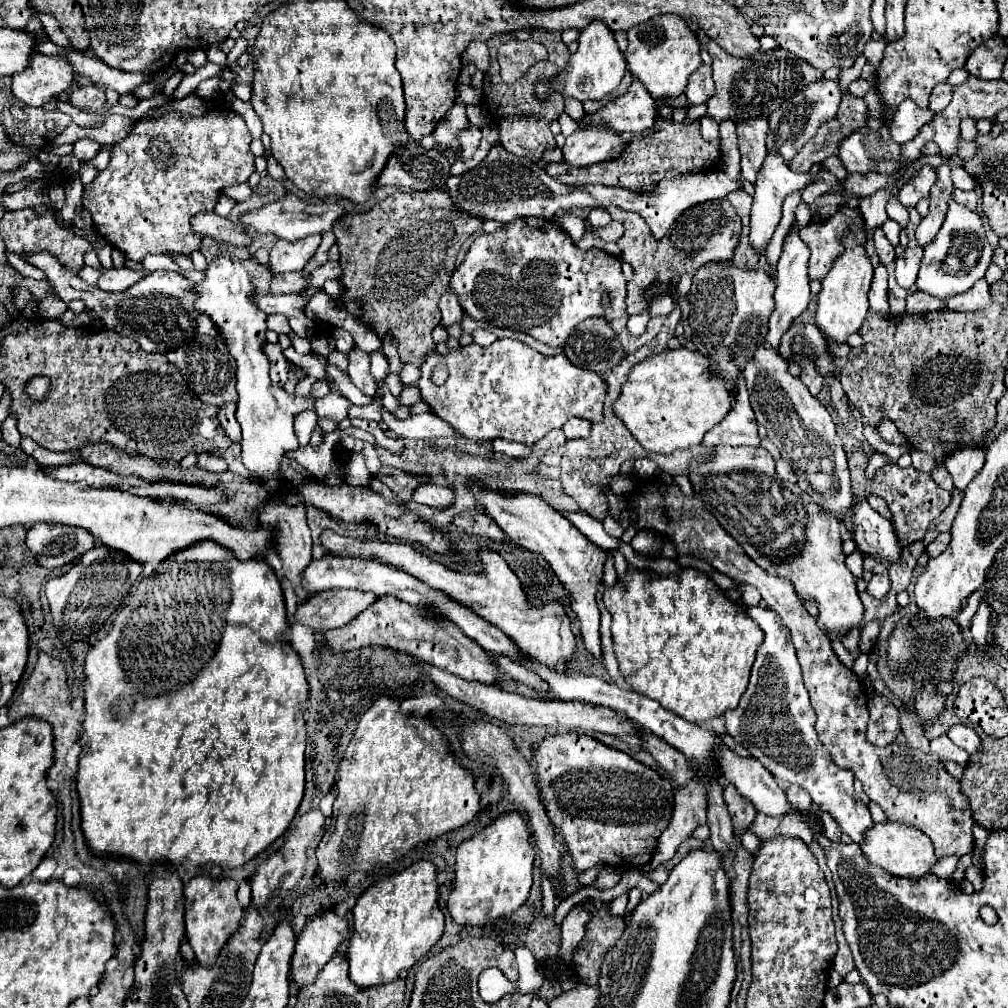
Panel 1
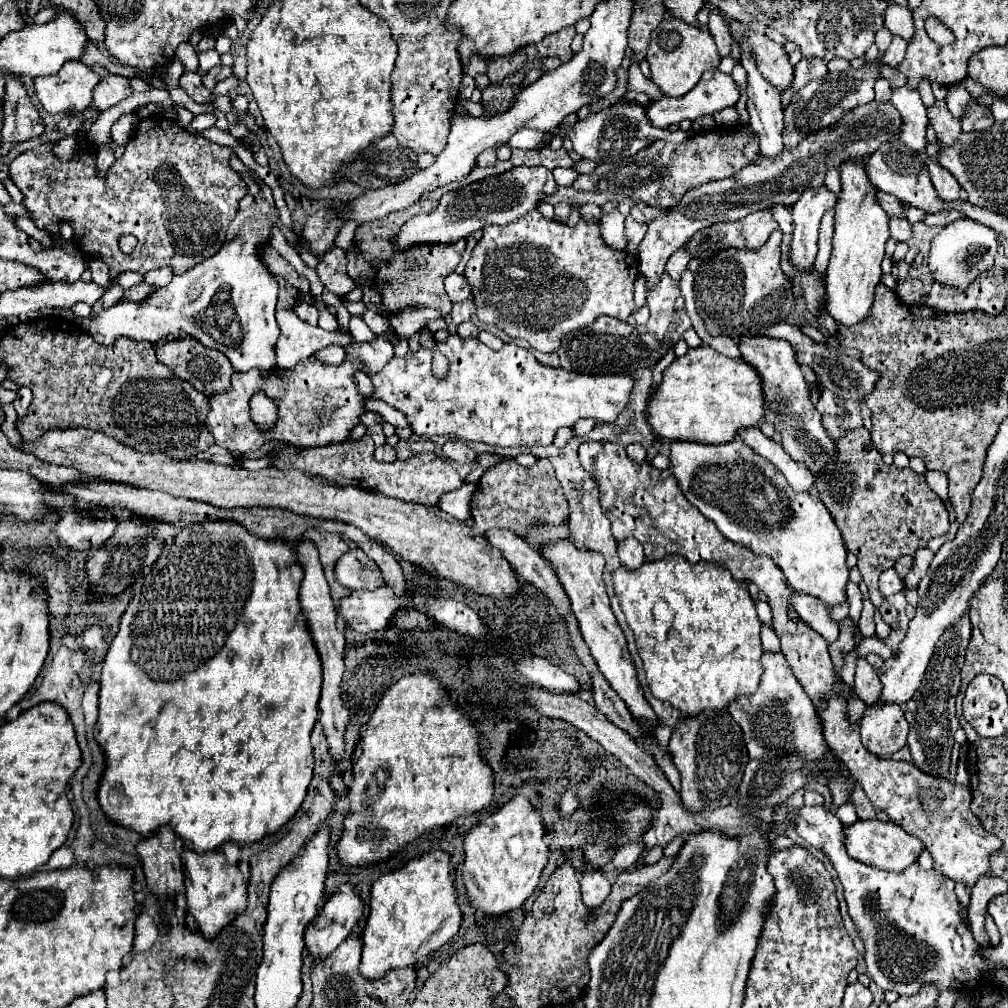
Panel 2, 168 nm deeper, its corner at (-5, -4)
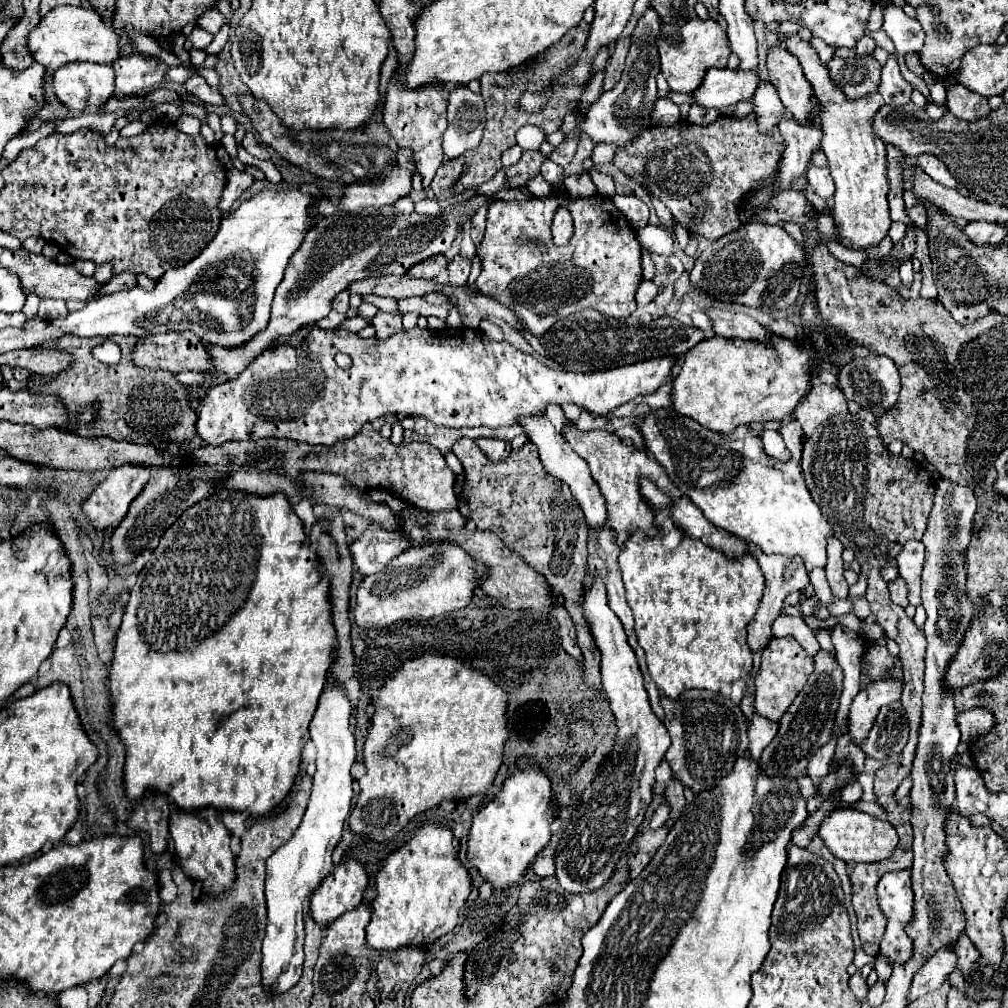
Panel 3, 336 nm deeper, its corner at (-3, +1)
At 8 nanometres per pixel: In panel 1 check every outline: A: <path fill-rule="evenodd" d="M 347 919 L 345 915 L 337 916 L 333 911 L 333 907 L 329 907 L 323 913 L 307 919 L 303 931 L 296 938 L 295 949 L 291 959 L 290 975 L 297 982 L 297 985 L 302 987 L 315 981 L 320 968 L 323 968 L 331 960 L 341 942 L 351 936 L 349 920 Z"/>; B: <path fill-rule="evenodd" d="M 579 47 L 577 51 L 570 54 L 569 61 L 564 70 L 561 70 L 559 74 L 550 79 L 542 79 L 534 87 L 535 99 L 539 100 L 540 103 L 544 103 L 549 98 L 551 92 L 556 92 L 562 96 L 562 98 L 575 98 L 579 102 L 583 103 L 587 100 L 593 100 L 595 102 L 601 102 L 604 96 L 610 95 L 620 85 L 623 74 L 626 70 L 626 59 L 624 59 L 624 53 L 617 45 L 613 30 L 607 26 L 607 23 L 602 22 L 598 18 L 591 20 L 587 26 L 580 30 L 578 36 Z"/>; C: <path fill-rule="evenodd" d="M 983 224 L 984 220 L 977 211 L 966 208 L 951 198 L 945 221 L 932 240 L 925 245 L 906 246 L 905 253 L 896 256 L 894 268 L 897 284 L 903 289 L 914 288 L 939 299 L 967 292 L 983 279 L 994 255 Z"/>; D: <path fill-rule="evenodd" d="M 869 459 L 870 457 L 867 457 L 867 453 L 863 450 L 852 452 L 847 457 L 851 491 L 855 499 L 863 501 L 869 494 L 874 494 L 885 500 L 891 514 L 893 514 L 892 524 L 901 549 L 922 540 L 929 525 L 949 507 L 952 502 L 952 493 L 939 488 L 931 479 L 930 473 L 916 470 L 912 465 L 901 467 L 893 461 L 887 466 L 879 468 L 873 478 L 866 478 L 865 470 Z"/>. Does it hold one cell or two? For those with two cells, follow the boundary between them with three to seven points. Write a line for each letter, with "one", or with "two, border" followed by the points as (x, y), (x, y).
A: one
B: one
C: two, border (922, 245), (919, 269), (913, 283), (914, 288)
D: one

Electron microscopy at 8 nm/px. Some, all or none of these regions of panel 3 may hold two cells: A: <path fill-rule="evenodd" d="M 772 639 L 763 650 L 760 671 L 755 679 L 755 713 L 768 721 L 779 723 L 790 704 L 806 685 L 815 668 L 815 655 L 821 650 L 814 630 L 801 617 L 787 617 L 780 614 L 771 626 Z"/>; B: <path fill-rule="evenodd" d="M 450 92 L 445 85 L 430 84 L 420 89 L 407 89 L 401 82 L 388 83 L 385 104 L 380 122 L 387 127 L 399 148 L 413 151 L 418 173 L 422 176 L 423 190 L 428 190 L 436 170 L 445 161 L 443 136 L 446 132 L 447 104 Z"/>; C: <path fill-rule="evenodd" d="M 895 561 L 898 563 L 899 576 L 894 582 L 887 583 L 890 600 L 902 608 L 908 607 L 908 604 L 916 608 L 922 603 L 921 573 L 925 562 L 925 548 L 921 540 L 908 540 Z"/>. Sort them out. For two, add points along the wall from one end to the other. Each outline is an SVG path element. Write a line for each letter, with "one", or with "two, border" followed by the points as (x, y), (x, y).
A: two, border (773, 636), (789, 634), (812, 658)
B: one
C: two, border (899, 576), (904, 579), (907, 586), (909, 603)

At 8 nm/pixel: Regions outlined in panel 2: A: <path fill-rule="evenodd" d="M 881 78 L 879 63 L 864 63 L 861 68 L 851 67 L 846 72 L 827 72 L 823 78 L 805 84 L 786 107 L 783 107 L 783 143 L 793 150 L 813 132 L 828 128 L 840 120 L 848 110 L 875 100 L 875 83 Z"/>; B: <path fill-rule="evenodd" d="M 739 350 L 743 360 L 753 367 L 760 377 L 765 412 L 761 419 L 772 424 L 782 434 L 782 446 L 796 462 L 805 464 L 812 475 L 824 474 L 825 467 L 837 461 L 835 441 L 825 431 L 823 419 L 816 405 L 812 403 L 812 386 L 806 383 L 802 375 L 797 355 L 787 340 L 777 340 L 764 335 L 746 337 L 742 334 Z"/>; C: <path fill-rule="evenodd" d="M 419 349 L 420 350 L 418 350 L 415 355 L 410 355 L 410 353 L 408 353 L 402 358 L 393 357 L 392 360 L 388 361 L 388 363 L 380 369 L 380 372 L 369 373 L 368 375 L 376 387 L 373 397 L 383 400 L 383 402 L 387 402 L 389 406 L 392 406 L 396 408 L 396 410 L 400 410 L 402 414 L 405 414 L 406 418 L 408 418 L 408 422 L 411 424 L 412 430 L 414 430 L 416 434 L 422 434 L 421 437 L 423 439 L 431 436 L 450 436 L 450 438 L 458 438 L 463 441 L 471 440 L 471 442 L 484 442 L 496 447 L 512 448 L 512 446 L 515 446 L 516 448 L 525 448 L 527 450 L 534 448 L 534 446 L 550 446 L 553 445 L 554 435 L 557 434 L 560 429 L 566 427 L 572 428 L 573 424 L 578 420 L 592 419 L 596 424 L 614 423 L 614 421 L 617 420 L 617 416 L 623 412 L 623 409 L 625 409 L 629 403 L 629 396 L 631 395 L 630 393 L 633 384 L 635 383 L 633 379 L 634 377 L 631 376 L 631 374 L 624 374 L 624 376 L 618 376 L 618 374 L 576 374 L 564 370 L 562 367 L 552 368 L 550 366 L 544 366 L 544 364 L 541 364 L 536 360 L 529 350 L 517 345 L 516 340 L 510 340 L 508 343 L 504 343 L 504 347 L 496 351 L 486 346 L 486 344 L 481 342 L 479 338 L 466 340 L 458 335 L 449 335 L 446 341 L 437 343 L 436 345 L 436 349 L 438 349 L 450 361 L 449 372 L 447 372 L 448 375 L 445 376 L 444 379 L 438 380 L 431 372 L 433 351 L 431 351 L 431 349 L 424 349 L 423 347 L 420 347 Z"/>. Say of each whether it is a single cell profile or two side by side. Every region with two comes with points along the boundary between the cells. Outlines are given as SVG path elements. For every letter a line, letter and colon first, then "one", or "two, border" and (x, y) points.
A: one
B: one
C: one

